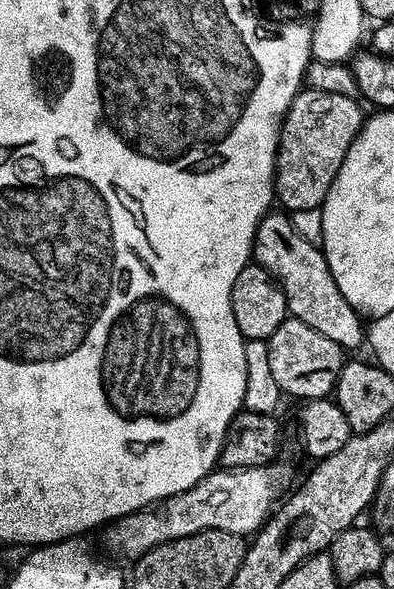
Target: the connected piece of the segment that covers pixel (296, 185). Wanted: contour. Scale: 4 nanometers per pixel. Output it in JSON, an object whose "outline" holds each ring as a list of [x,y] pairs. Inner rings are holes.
{"outline":[[[303,89],[296,103],[296,144],[276,144],[276,198],[294,214],[321,211],[326,197],[364,125],[364,113],[346,94]]]}

